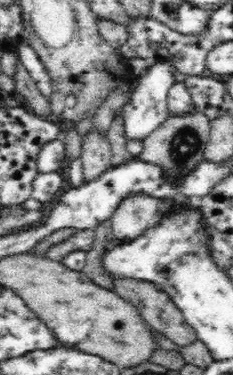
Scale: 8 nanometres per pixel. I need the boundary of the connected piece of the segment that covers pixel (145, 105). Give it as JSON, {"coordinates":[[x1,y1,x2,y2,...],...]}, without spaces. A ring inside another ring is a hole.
{"coordinates":[[156,59,141,75,136,77,136,86,132,91,130,101,122,107,127,141,138,139,143,141,153,130,156,130,169,116,168,93,175,85,177,68,169,60]]}

